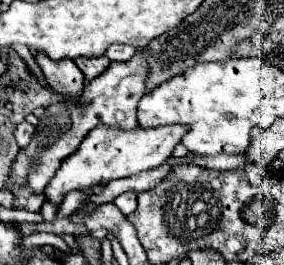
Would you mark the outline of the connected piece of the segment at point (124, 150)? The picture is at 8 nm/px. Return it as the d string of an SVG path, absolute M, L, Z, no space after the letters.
M182 124L158 126L158 128L136 126L134 130L118 130L114 126L96 126L82 140L80 148L60 164L56 176L46 186L46 200L52 204L60 204L66 192L70 190L82 190L82 188L86 190L98 182L110 182L110 180L138 174L142 170L152 170L172 156L174 146L180 144L186 130L188 126L182 126Z

